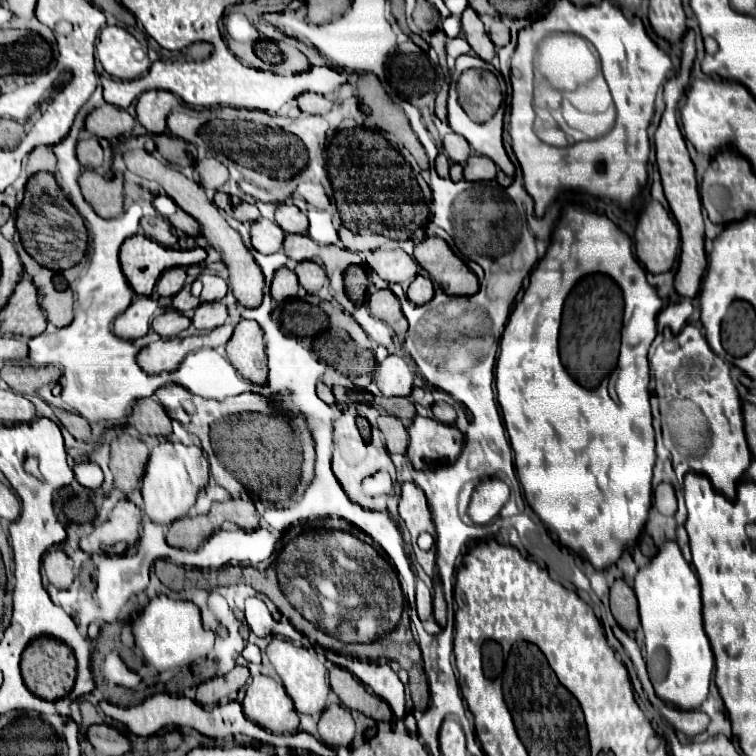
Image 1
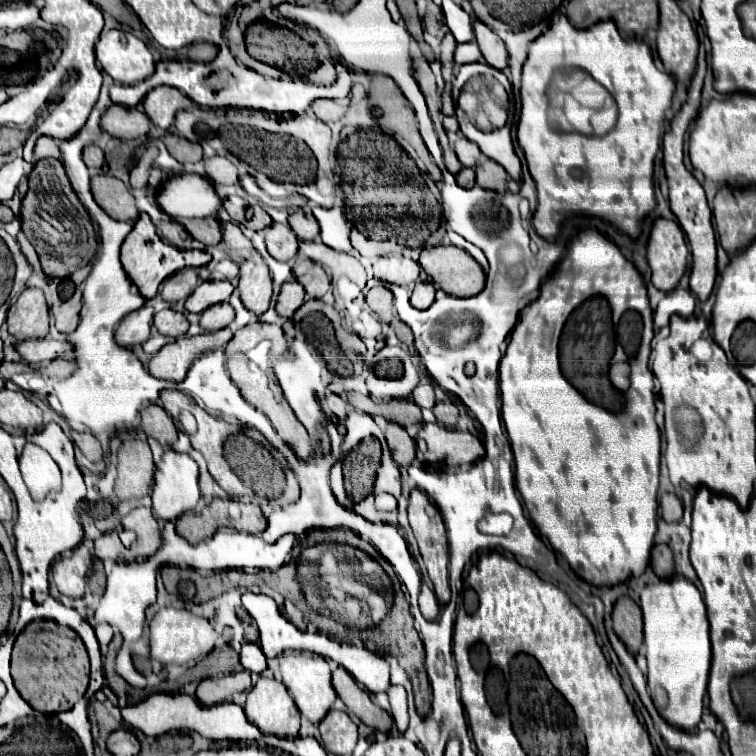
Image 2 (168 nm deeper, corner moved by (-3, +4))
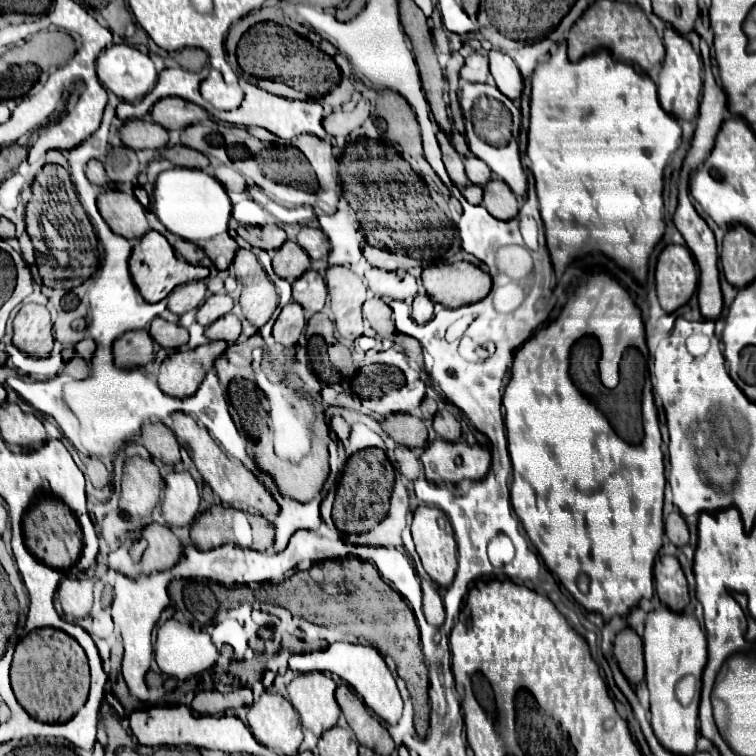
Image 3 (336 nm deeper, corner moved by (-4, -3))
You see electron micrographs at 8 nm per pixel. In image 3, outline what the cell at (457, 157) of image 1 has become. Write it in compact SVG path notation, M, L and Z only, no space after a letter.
M474 154L464 156L464 166L466 166L466 176L470 178L472 184L484 186L492 176L492 170L480 158L476 158Z

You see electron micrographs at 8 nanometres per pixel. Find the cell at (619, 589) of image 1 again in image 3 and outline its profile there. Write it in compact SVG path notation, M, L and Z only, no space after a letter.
M624 628L616 634L614 656L628 682L638 686L644 680L644 646L632 628Z

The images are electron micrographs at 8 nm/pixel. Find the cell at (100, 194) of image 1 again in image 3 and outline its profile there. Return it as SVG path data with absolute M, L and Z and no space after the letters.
M108 188L100 194L100 202L96 204L108 226L112 226L112 230L124 238L140 238L150 230L146 212L132 194L126 194L118 188Z

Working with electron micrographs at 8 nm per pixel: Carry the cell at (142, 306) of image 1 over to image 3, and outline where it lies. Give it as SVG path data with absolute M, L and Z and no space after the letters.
M132 330L114 342L114 362L118 368L140 368L154 358L154 340L148 330Z

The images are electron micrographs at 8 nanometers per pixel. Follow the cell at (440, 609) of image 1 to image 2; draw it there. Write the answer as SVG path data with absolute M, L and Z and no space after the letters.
M415 489L411 493L411 499L409 499L409 523L411 523L411 529L413 529L413 535L419 543L419 551L421 551L421 557L427 565L427 573L433 581L433 587L435 587L435 595L439 599L441 605L445 605L449 601L449 583L447 583L447 565L449 565L449 553L447 553L447 535L445 535L445 525L443 525L443 517L441 513L435 513L439 511L431 499L421 493L419 489Z

